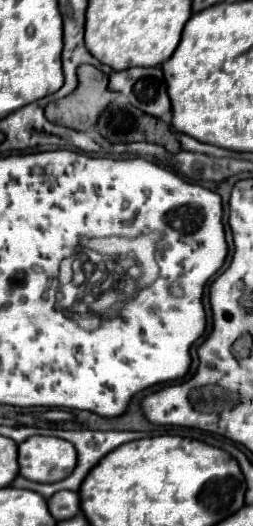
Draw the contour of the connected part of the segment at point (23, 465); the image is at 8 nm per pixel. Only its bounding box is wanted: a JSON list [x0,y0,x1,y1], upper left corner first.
[18,435,76,483]

